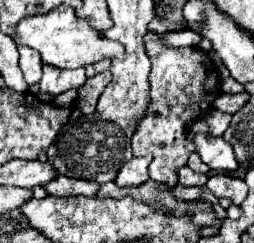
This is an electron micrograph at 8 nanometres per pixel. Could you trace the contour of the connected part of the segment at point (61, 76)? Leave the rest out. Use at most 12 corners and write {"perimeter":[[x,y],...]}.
{"perimeter":[[43,66],[39,92],[57,96],[85,84],[85,70]]}

